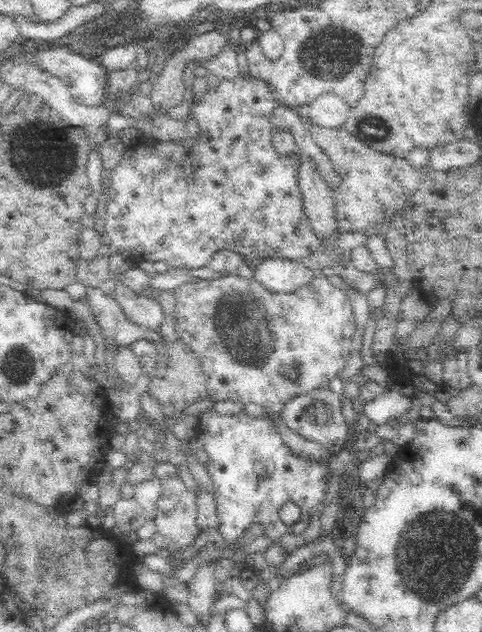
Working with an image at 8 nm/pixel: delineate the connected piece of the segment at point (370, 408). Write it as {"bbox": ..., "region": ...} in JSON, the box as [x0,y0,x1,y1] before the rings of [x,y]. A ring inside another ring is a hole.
{"bbox":[364,390,414,425],"region":[[[388,390],[386,394],[366,402],[364,411],[370,420],[377,425],[388,422],[395,416],[400,416],[414,408],[414,400],[408,396],[402,396],[398,392]]]}

